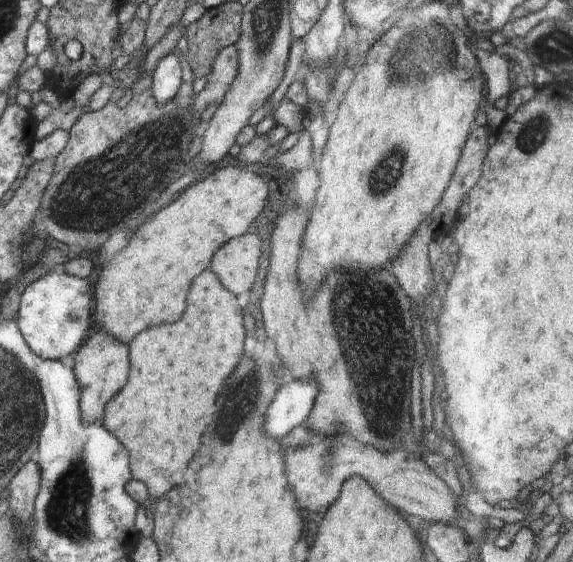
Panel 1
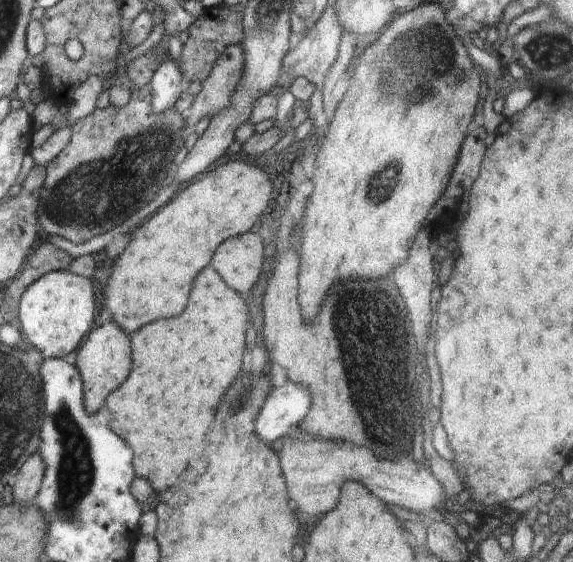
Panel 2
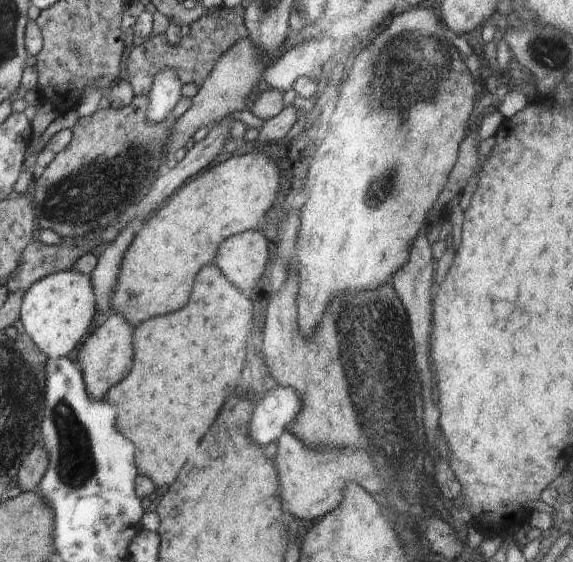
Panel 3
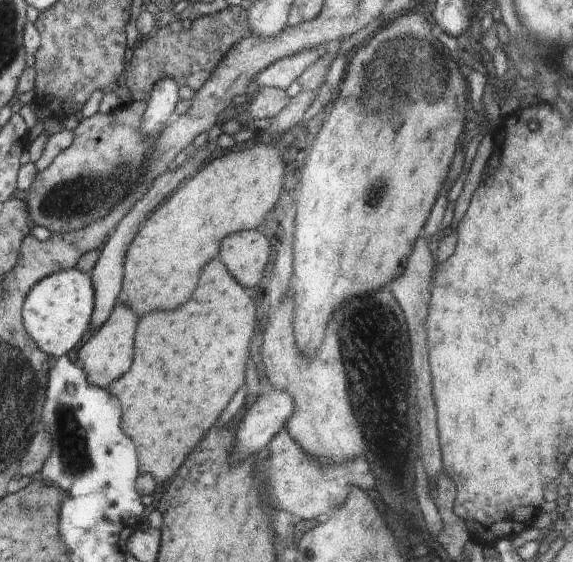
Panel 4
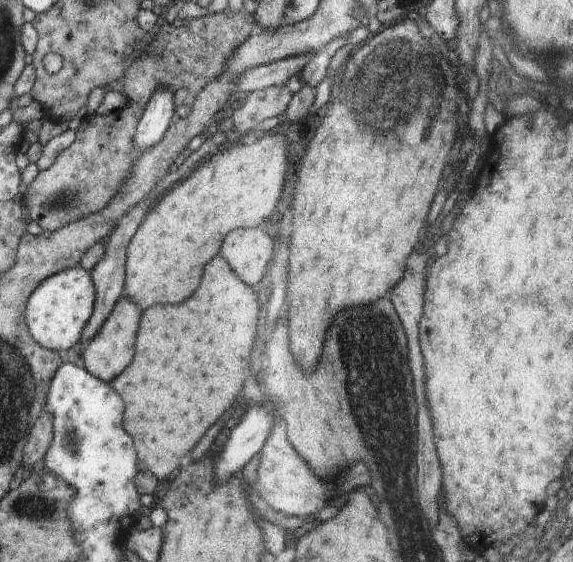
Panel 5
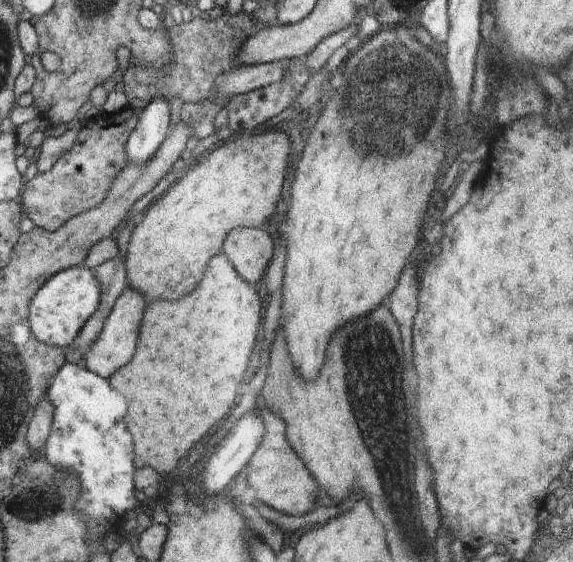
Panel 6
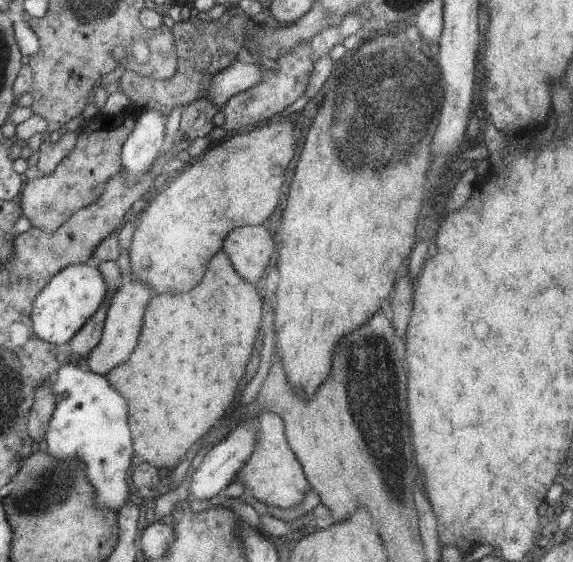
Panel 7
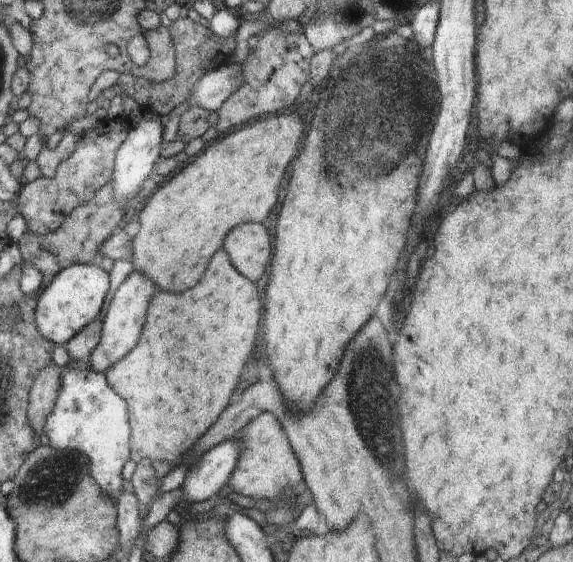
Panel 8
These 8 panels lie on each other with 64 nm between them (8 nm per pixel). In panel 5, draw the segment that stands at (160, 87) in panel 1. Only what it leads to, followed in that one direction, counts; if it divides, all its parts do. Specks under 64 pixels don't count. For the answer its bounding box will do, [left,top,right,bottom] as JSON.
[132,88,176,150]

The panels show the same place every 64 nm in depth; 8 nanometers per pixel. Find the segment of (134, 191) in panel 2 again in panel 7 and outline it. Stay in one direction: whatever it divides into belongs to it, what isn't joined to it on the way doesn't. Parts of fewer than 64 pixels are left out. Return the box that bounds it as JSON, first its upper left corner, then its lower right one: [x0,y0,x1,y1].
[18,109,137,232]

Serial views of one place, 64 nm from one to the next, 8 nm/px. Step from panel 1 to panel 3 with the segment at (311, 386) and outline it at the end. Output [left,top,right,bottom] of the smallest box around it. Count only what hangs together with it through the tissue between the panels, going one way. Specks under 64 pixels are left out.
[249,385,300,448]

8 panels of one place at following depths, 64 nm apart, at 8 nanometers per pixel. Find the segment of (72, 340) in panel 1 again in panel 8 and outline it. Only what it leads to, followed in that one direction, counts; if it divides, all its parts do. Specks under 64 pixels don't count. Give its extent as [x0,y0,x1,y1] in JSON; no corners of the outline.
[34,263,110,346]

